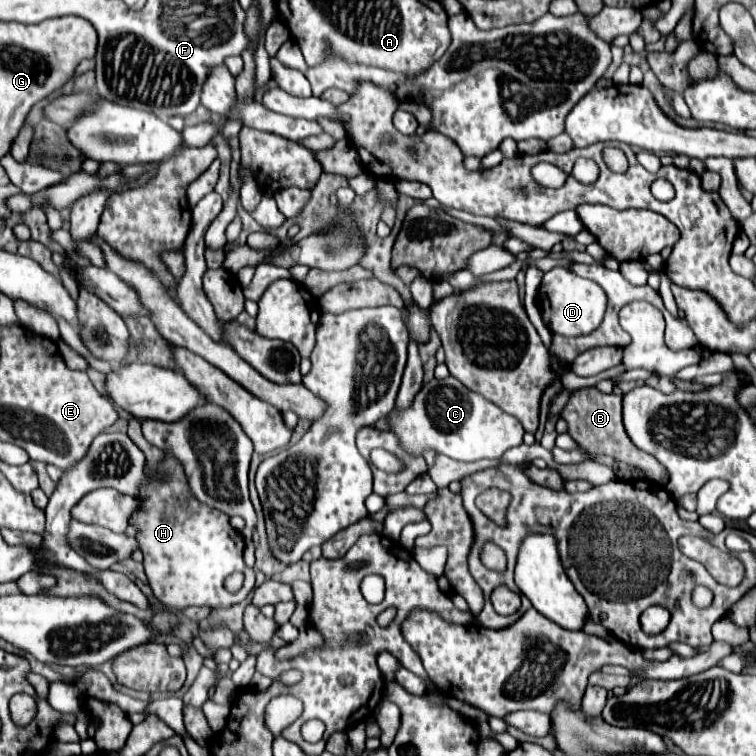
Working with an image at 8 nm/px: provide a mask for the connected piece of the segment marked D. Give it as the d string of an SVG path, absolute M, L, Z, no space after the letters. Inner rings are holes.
M565 265L565 267L553 267L549 273L543 275L539 295L537 295L537 307L541 311L545 325L553 333L577 337L577 335L591 333L593 327L601 323L607 307L607 297L595 281L575 275L571 267Z

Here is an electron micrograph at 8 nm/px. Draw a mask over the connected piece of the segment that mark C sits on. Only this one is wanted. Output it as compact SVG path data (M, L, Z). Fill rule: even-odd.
M455 377L445 381L433 379L425 385L413 405L403 413L391 413L391 431L399 437L401 447L413 455L433 449L457 461L499 459L507 449L523 443L523 425L479 393L467 389Z

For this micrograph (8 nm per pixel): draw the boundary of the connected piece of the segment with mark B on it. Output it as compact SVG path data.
M587 387L587 389L579 389L569 403L565 405L563 413L561 413L567 423L569 423L569 435L591 455L609 455L615 457L619 461L625 461L629 465L635 465L639 469L645 471L647 479L655 481L661 479L665 475L665 467L653 457L647 455L645 451L639 451L631 439L627 437L623 423L621 423L621 395L605 395L601 393L597 387Z

